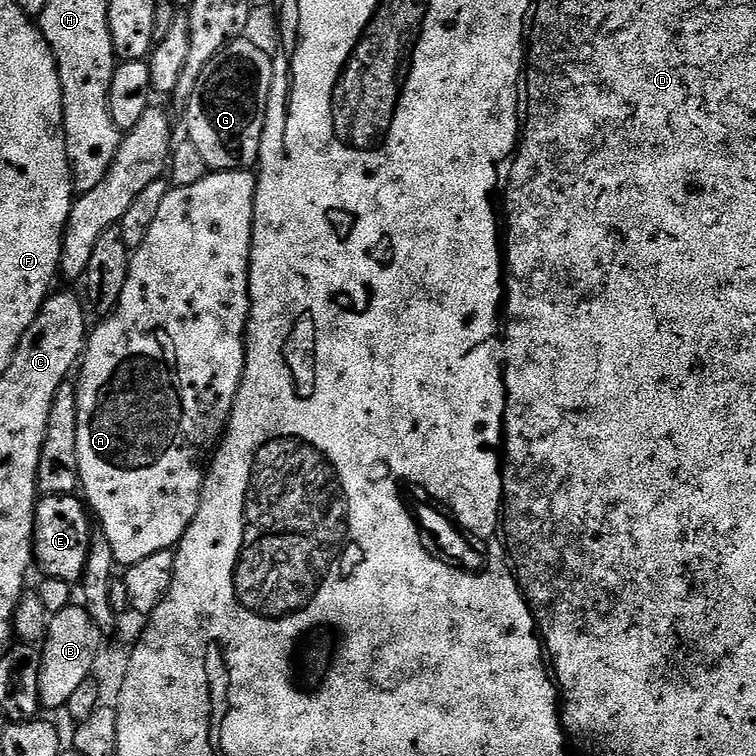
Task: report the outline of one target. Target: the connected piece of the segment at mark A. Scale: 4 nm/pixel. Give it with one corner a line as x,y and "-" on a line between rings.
241,170
238,172
217,172
209,171
207,176
202,178
202,182
194,182
194,186
175,186
169,187
166,199
162,201
162,207
158,210
158,218
154,226
150,226
150,234
146,234
146,242
131,253
128,261
128,277
126,286
122,290
122,298
111,314
105,315
100,325
91,329
90,335
86,341
84,355
82,357
82,367
79,369
80,380
76,384
76,397
78,398
78,470
80,471
80,488
82,489
83,499
90,509
91,515
100,519
98,524
99,531
110,538
110,547
114,549
114,558
117,565
127,566
134,562
142,562
142,558
150,558
150,554
158,554
175,549
176,545
186,534
190,522
200,505
200,492
204,488
204,477
206,469
210,464
210,457
215,453
218,445
221,443
225,428
228,427
228,419
234,406
234,398
238,394
238,386
244,377
244,338
248,331
248,259
252,249
252,219
254,218
254,194
256,193
256,178
251,171

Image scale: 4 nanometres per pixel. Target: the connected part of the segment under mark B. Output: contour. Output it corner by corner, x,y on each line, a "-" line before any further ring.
69,606
55,613
48,627
48,636
45,638
40,654
40,703
45,709
63,709
70,702
74,690
82,686
92,676
92,667
98,658
102,643
102,630
90,618
90,614
83,606

